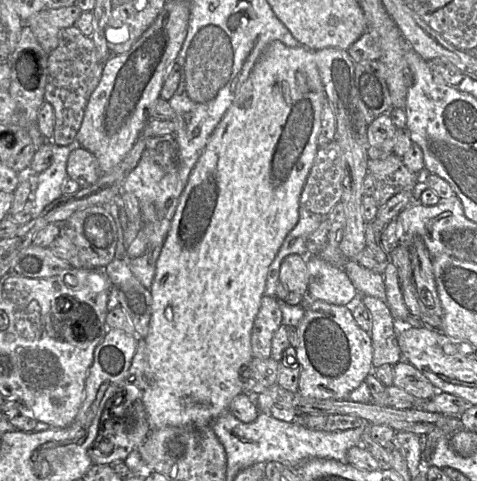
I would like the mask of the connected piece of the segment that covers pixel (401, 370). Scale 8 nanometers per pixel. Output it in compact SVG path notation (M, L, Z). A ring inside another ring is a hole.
M405 360L394 365L393 372L393 386L403 389L417 399L429 400L437 393L427 377Z

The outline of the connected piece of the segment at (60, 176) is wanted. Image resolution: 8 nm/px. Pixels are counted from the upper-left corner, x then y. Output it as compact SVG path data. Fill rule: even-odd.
M76 142L68 146L54 146L51 165L38 175L35 193L30 189L30 199L34 201L32 218L37 217L46 206L61 197L62 185L68 179L67 160L70 152L80 147Z

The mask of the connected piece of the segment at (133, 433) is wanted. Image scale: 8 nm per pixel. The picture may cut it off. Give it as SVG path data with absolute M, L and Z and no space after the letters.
M122 390L116 397L113 395L113 396L109 397L108 400L106 401L106 404L105 404L106 406L104 406L104 409L103 409L103 412L102 412L102 415L101 415L101 418L100 418L100 422L99 422L99 431L98 431L98 434L97 434L97 436L96 436L94 442L90 445L90 447L89 447L89 449L88 449L88 455L89 455L89 457L90 457L91 461L92 461L92 464L108 464L108 465L110 465L110 463L112 463L112 462L114 462L114 461L119 461L119 460L124 461L124 460L127 458L127 456L130 454L130 452L132 452L134 449L138 448L139 445L141 445L141 444L143 443L143 441L146 439L146 437L147 437L148 434L150 433L150 426L149 426L149 423L148 423L147 414L146 414L146 410L145 410L144 404L143 404L143 402L142 402L142 399L137 399L137 400L135 400L135 401L132 403L132 405L127 409L127 413L126 413L123 417L118 418L118 417L115 417L115 416L112 414L112 407L114 406L114 400L115 400L115 398L117 398L117 397L123 395L124 392L125 392L125 391Z

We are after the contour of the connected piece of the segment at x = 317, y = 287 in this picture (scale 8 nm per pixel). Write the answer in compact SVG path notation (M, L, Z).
M306 256L308 291L310 299L346 306L358 291L344 269L325 262L319 256Z

